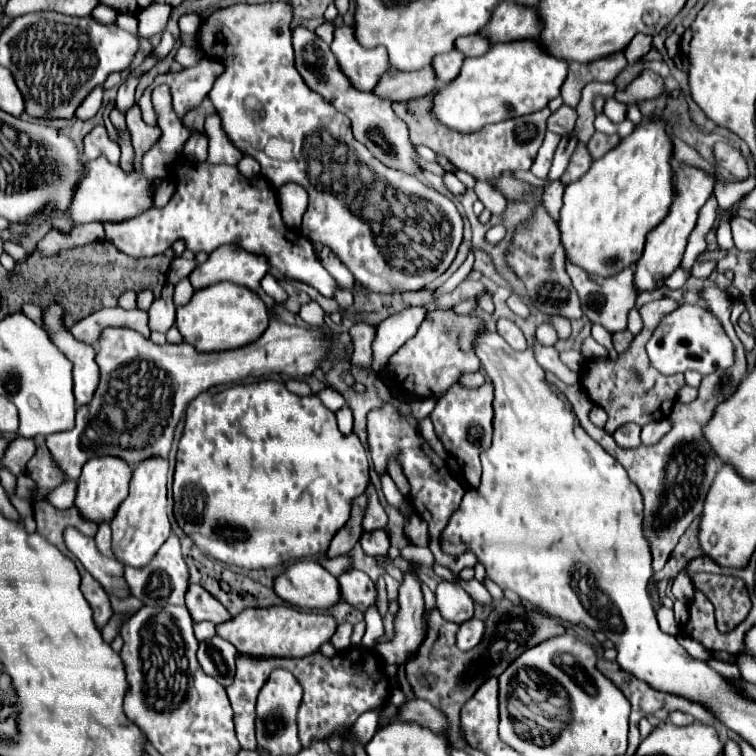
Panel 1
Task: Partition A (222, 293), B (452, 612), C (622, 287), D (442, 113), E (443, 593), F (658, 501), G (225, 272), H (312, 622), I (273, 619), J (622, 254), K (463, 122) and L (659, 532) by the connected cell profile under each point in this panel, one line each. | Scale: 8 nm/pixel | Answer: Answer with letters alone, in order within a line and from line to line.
A
B E
C
D K
F L
G
H I
J

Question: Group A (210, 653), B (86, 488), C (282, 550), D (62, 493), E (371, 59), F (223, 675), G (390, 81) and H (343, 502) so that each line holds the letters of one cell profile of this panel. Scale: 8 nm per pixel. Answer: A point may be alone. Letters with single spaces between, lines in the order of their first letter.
A F
B
C H
D
E
G

